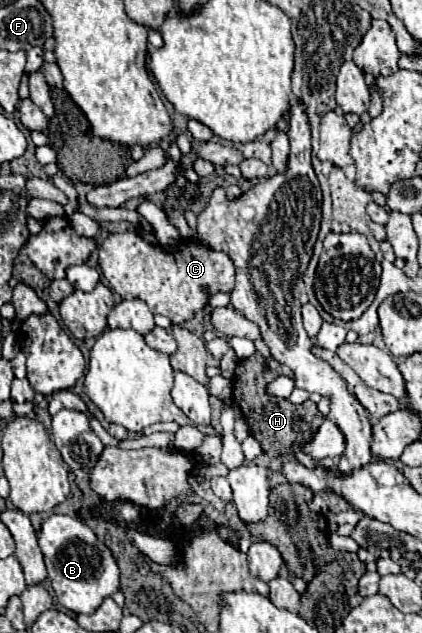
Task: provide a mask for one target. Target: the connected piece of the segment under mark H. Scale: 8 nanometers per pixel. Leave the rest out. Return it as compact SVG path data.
M255 352L253 356L239 360L237 368L235 368L235 376L233 376L233 398L235 404L241 408L251 434L257 438L257 442L261 444L261 448L271 456L295 456L303 444L311 442L311 436L315 436L315 432L319 430L319 424L323 422L321 412L317 410L317 404L311 400L305 400L303 404L295 406L285 398L273 398L265 394L265 384L269 382L269 374L265 370L265 366L261 364L261 352Z

